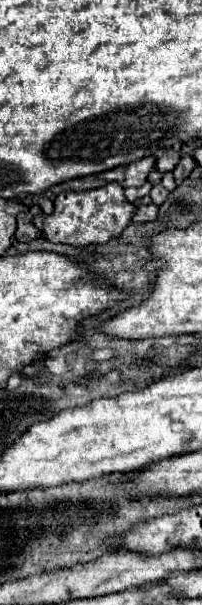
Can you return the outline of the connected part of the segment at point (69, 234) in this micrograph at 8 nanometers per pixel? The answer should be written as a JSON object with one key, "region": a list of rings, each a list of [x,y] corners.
{"region":[[[107,183],[99,189],[89,191],[63,191],[54,201],[54,211],[41,219],[37,225],[45,237],[53,243],[67,245],[91,245],[91,243],[107,243],[111,237],[119,235],[135,215],[135,205],[129,203],[123,195],[123,187],[119,183]]]}

